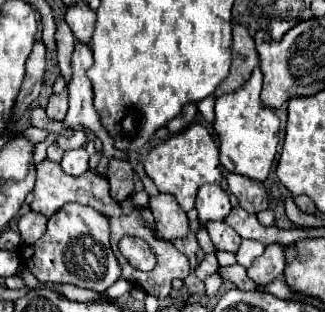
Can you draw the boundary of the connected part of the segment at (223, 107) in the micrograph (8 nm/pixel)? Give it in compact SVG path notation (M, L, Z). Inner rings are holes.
M259 68L253 70L251 78L239 88L229 94L223 94L215 102L215 130L219 134L219 152L221 152L221 164L225 170L243 174L247 178L265 180L271 164L275 160L275 148L279 144L279 118L273 108L265 108L261 102L261 84L263 74Z

